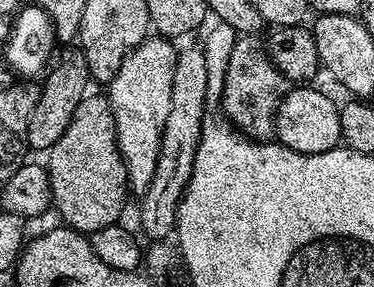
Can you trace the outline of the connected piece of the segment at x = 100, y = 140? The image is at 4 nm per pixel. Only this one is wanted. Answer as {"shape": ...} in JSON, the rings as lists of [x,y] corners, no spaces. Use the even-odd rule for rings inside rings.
{"shape":[[[88,93],[83,96],[76,113],[69,123],[68,129],[55,145],[46,153],[46,168],[49,173],[51,202],[55,212],[63,218],[63,224],[70,226],[74,231],[89,235],[96,229],[102,229],[121,220],[126,195],[128,196],[128,180],[126,164],[119,151],[117,138],[114,133],[114,115],[111,112],[109,98],[105,95]]]}

